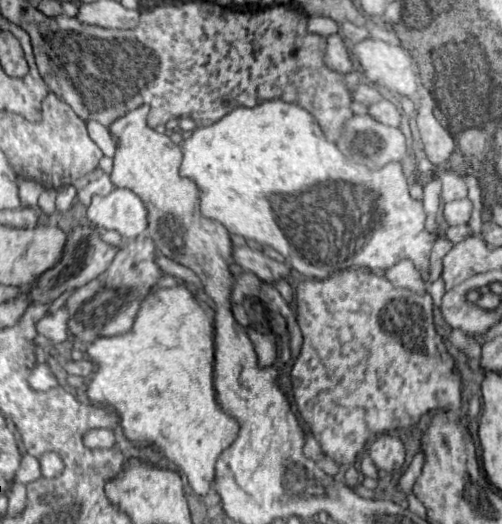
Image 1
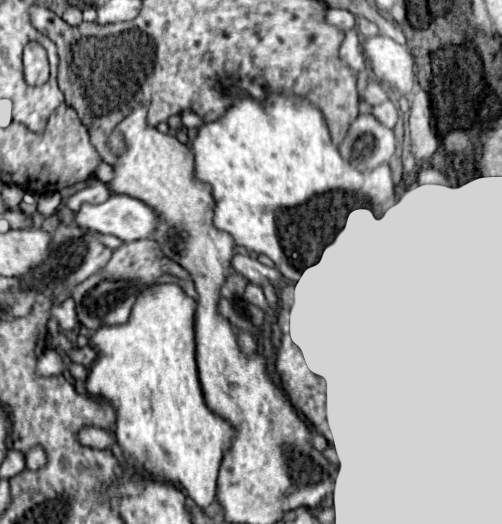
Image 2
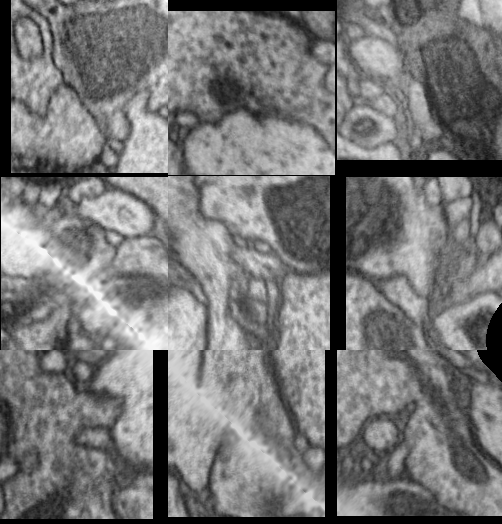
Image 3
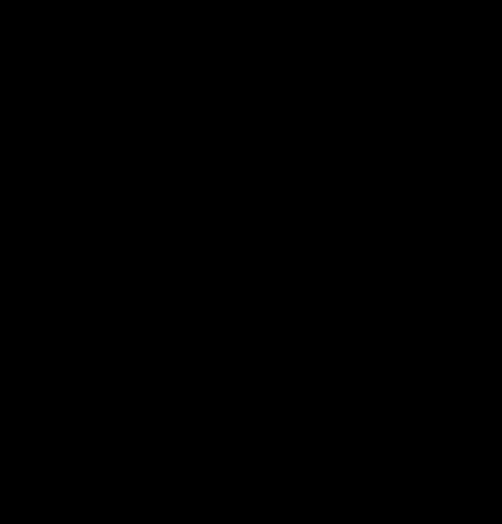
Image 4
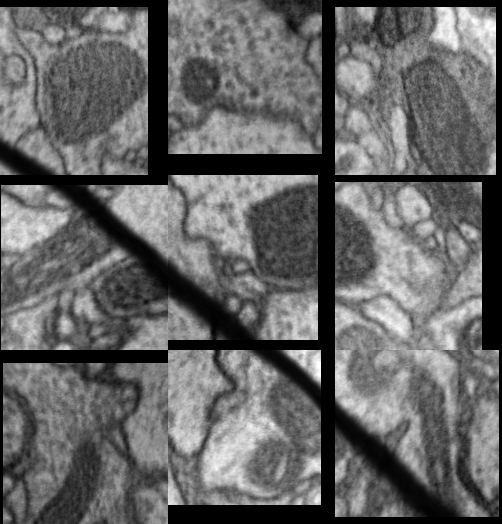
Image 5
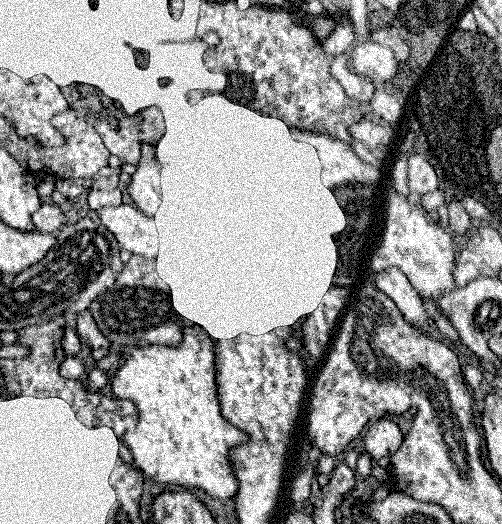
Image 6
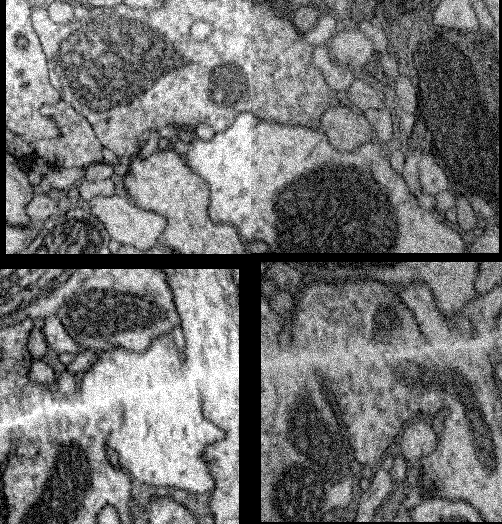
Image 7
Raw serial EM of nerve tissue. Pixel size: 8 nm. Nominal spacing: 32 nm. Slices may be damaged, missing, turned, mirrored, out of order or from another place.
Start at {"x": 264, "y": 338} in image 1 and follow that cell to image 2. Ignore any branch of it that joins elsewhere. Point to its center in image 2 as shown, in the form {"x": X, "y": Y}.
{"x": 248, "y": 343}

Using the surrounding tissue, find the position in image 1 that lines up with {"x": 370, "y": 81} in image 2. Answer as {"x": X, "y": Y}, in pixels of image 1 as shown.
{"x": 362, "y": 84}

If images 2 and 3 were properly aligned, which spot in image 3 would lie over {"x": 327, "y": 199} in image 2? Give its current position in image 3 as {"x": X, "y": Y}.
{"x": 323, "y": 183}

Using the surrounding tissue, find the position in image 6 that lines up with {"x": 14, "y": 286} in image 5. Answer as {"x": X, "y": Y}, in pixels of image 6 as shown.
{"x": 19, "y": 303}

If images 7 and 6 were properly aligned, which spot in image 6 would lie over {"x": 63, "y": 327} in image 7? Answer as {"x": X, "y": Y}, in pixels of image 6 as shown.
{"x": 97, "y": 324}

